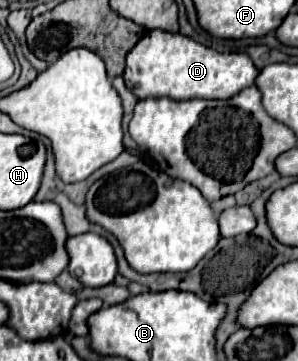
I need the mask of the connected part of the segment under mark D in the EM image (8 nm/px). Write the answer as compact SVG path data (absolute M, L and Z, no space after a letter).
M161 29L147 31L139 43L125 57L123 79L127 89L137 99L171 97L185 99L229 99L237 91L255 83L257 69L243 53L217 53L181 33L167 33Z

